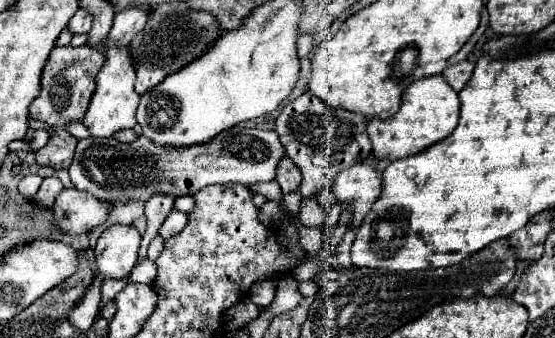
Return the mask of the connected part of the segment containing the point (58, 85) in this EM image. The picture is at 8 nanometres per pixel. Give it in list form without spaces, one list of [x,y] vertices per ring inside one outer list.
[[[89,44],[83,46],[57,46],[51,50],[51,56],[43,68],[43,78],[41,78],[41,94],[33,100],[33,104],[29,106],[31,118],[35,120],[43,120],[47,122],[53,130],[57,130],[57,136],[63,136],[65,130],[63,126],[69,120],[81,120],[91,94],[95,90],[95,76],[99,72],[99,68],[105,62],[105,54],[91,48]]]

